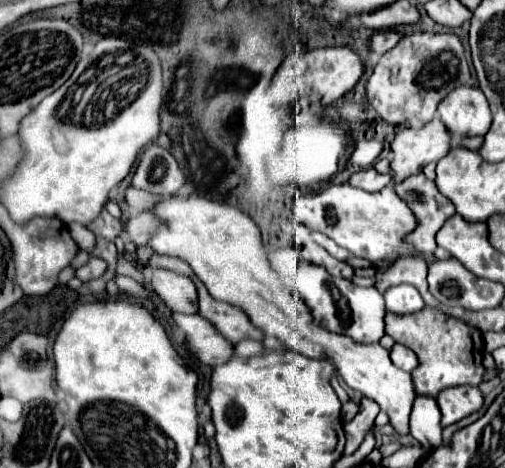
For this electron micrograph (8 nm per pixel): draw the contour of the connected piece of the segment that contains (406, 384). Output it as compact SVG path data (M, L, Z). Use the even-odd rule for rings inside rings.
M202 196L164 200L156 204L152 212L164 220L162 230L158 230L158 234L154 234L154 238L148 242L156 254L186 260L196 276L204 282L212 298L244 310L250 316L250 322L266 336L276 336L290 350L296 350L306 358L328 360L352 390L362 392L388 414L390 424L398 434L408 434L410 410L416 398L410 374L396 368L390 360L390 352L380 344L360 344L350 336L334 334L318 326L302 294L290 292L272 270L262 246L260 230L248 214L244 214L240 208Z

